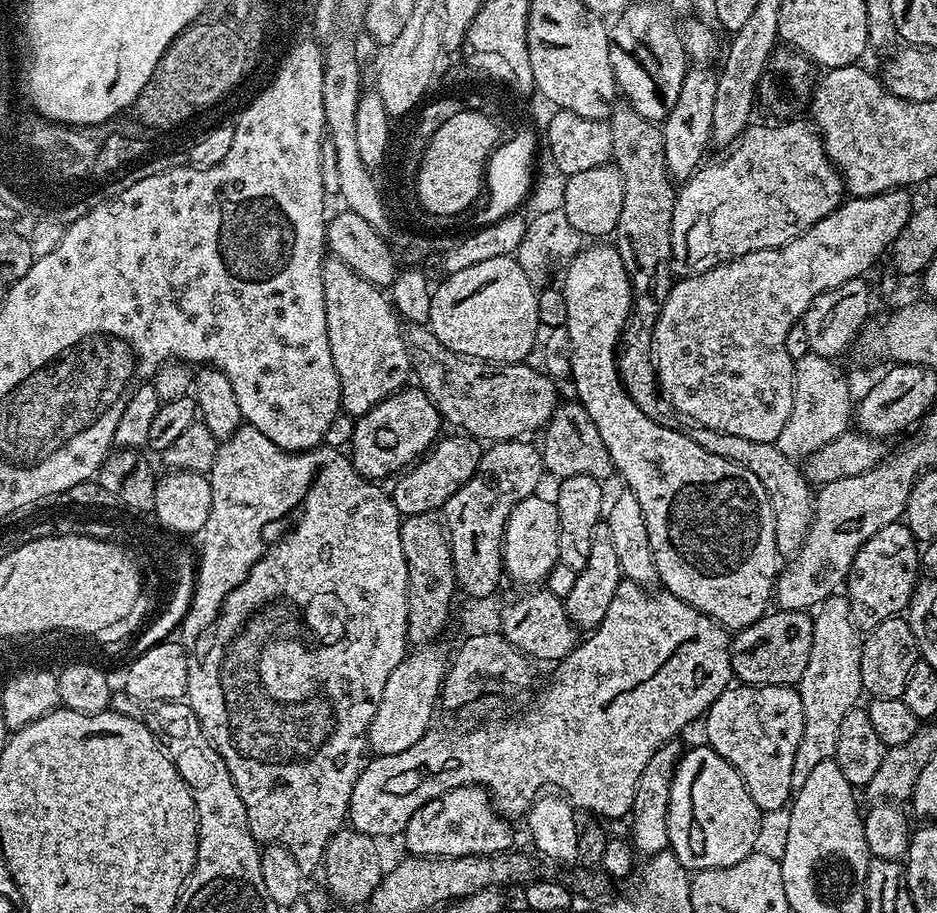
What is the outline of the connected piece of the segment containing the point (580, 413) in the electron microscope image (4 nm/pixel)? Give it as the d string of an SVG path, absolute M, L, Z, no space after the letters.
M579 402L571 403L558 403L543 429L544 444L541 443L539 449L540 456L544 460L545 473L560 480L586 474L595 480L608 482L608 479L614 476L610 450L606 450L606 442L602 442L598 426L590 422L590 414L586 414L586 410Z

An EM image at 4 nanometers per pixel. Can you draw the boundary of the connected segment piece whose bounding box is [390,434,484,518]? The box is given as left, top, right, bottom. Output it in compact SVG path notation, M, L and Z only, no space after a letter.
M465 434L454 435L437 439L407 471L395 477L396 485L390 488L390 495L401 517L439 513L444 503L458 494L458 490L462 490L462 486L466 486L466 482L470 482L470 478L476 474L478 462L484 453L481 441Z

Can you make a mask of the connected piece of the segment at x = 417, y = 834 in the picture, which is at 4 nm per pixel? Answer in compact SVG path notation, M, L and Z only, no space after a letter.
M471 784L455 788L439 800L424 804L410 818L402 833L407 851L414 856L492 856L513 847L512 828L496 811L487 791Z

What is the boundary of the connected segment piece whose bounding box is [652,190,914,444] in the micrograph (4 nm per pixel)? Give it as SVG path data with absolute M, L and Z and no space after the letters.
M893 190L891 192L879 192L873 196L853 196L845 199L826 218L814 222L802 234L798 234L790 242L786 242L777 248L767 248L766 250L754 250L750 254L742 254L738 258L728 260L724 264L714 266L705 272L699 272L696 276L686 276L677 279L673 283L672 289L668 292L668 297L664 299L662 310L658 314L658 322L652 331L652 364L656 367L656 381L660 384L660 395L670 405L673 413L681 412L688 420L693 420L693 425L718 430L722 434L735 434L737 438L750 438L750 442L766 442L775 444L778 434L782 432L782 426L791 412L792 398L792 365L790 354L786 354L786 338L792 328L801 323L804 311L814 302L818 294L826 290L834 290L834 286L842 286L842 282L850 282L850 278L855 276L863 277L864 271L879 258L887 253L893 242L898 238L902 226L912 217L914 203L907 196L907 191Z

